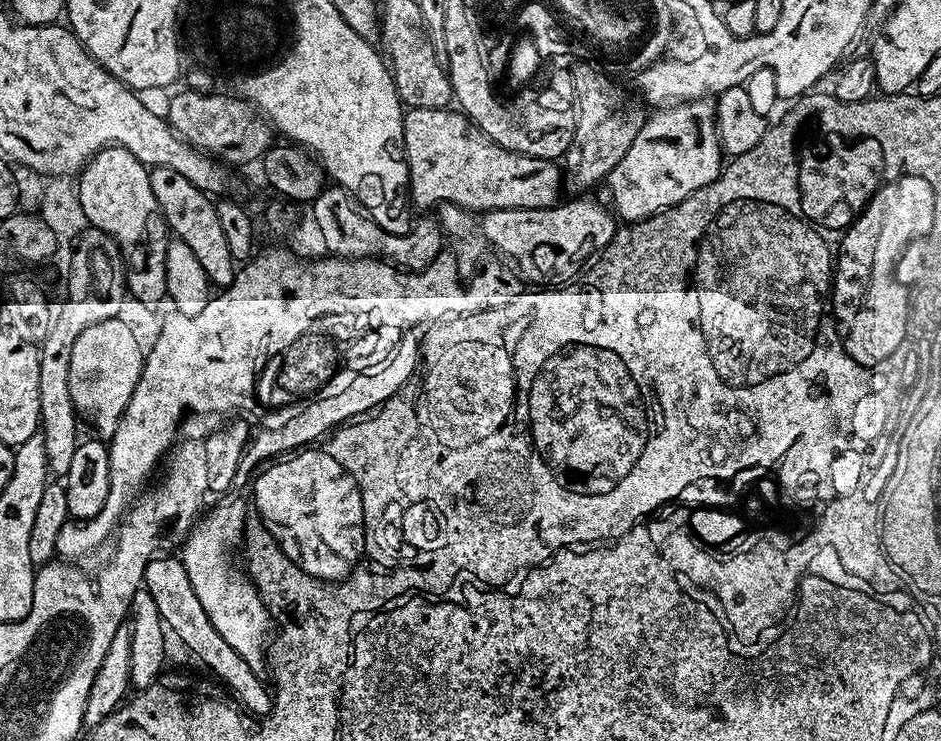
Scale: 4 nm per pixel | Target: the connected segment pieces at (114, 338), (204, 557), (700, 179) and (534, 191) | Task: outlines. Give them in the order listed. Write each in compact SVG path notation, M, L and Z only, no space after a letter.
M118 319L106 322L94 322L94 326L86 326L82 334L78 334L78 342L74 342L74 350L70 350L70 398L74 402L77 413L84 416L96 427L95 435L107 442L111 440L114 430L118 430L118 422L134 394L134 386L138 386L138 378L144 369L146 353L138 348L137 340Z
M220 504L208 517L195 523L182 544L182 559L190 583L208 611L210 622L255 670L262 669L264 652L260 647L268 636L270 617L264 599L243 571L232 565L232 551L239 549L246 532L244 508L240 504Z
M711 99L677 102L657 107L653 112L656 113L645 119L625 157L606 179L608 192L612 195L611 207L624 222L644 220L661 208L682 202L692 192L717 180L722 171L716 106Z
M452 106L408 108L404 114L404 153L408 159L410 200L417 209L428 210L441 203L452 203L483 214L507 208L550 208L561 199L560 176L556 173L555 163L540 162L535 165L537 168L520 168L522 160L517 153L495 144L469 116Z

